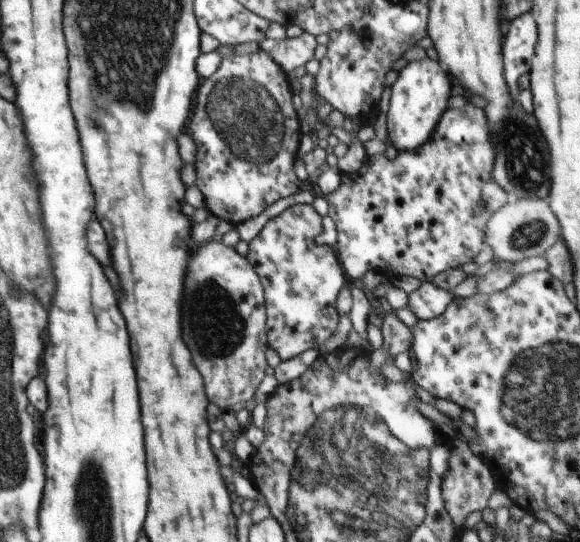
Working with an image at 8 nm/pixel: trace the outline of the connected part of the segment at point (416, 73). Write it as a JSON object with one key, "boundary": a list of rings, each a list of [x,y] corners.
{"boundary":[[[426,57],[419,61],[411,61],[400,70],[391,88],[387,114],[388,138],[398,152],[417,150],[431,140],[437,123],[449,108],[447,101],[451,97],[451,82],[439,62]]]}

